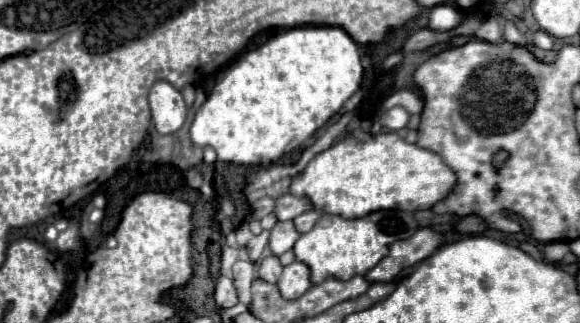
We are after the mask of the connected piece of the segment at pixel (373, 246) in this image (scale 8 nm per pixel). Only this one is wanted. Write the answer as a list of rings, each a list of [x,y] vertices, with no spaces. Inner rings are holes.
[[[375,211],[359,219],[345,219],[341,215],[323,213],[315,223],[315,229],[303,233],[297,239],[293,247],[295,261],[303,261],[311,269],[313,285],[323,283],[329,277],[347,281],[355,275],[365,275],[387,255],[391,243],[399,239],[409,239],[415,231],[415,219],[401,211]]]

